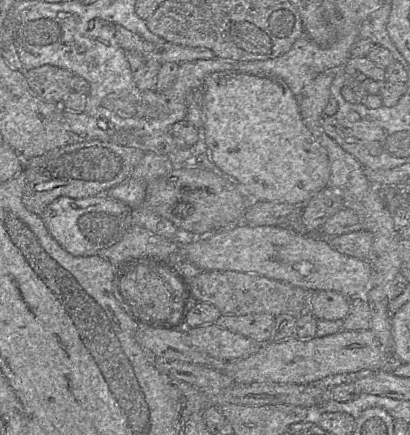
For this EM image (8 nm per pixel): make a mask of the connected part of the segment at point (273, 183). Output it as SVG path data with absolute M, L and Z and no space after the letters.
M237 68L209 74L203 82L204 126L202 141L214 165L233 176L250 201L274 201L304 205L328 186L330 164L326 150L304 125L298 98L287 83L270 72L243 72Z

